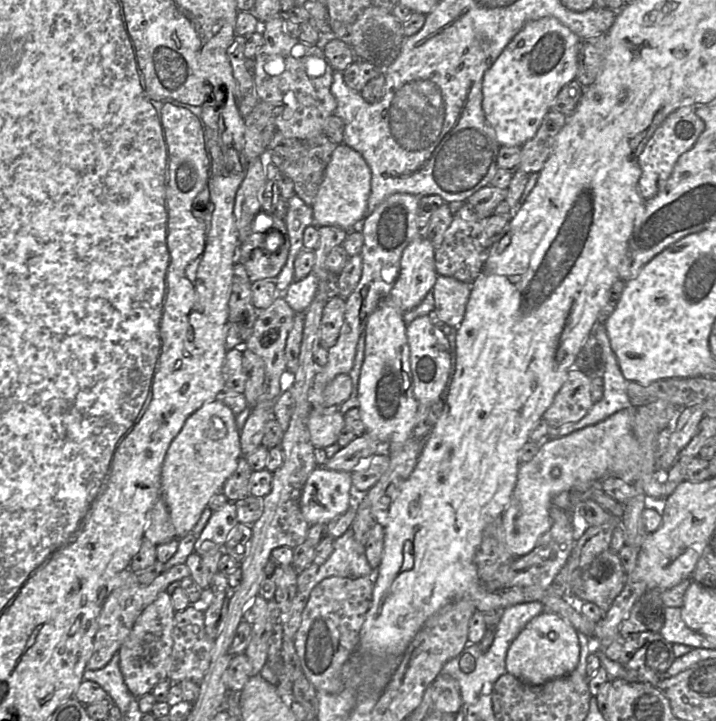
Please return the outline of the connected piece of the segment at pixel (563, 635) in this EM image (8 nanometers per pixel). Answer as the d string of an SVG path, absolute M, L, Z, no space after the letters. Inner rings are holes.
M542 611L531 619L511 643L505 660L506 671L521 682L538 686L573 672L579 663L577 630L557 614Z

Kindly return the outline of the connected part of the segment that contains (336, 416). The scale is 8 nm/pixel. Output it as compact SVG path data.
M311 408L307 429L314 448L326 448L337 443L341 430L346 426L344 414L338 408Z

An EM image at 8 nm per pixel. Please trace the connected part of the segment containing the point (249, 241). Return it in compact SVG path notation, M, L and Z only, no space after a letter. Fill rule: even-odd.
M260 210L251 222L247 238L238 245L237 261L244 266L250 281L254 282L260 279L275 280L286 263L289 247L285 219L278 218L273 212Z

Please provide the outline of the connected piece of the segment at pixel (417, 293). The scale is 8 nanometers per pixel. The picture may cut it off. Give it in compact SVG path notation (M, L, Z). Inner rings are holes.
M423 233L403 250L399 276L389 298L399 311L410 311L433 289L437 276L435 249Z

